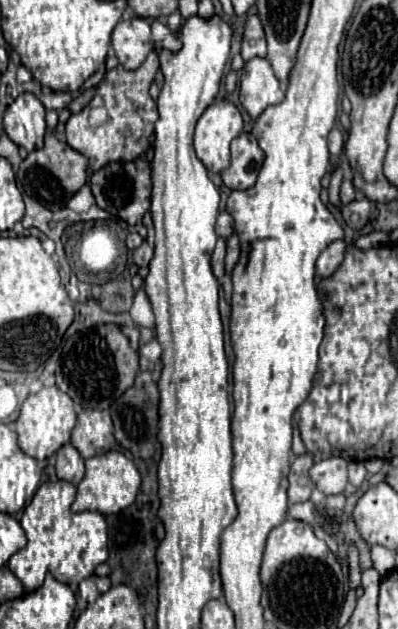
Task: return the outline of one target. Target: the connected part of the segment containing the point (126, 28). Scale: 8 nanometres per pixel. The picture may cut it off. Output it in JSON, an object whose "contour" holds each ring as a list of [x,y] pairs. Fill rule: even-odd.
{"contour":[[[143,18],[121,20],[111,34],[111,44],[119,64],[125,70],[135,70],[151,52],[151,28]]]}

